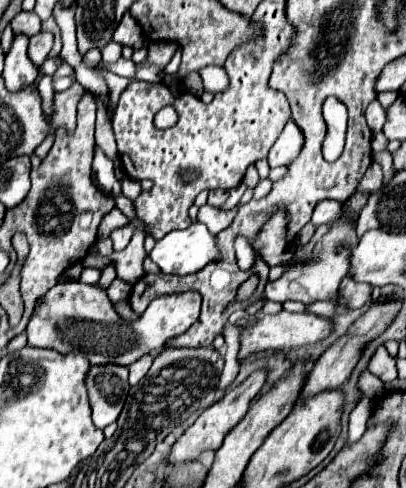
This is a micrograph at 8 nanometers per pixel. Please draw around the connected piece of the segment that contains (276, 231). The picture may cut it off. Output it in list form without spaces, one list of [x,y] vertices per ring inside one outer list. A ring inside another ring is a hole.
[[[278,210],[266,220],[266,226],[260,228],[260,234],[254,240],[254,250],[260,254],[260,258],[272,268],[272,266],[284,266],[290,268],[296,262],[302,262],[304,258],[296,256],[296,246],[286,240],[288,236],[288,220],[290,216],[284,210]]]

